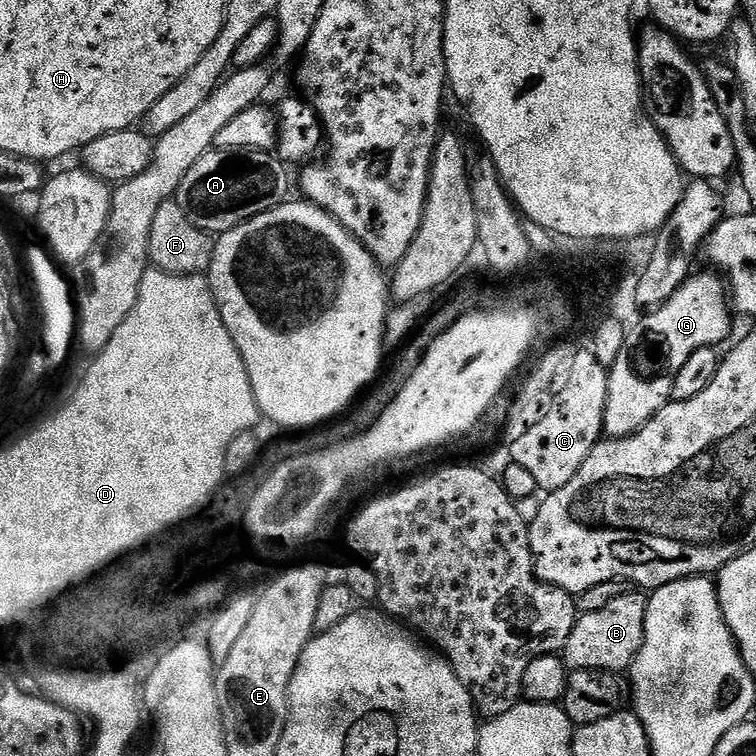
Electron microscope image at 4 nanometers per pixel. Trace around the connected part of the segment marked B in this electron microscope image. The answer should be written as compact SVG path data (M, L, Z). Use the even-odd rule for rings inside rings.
M629 590L622 598L614 598L602 610L585 612L579 617L566 642L562 659L569 669L598 670L624 674L631 669L636 655L644 649L644 627L648 596L640 590Z

